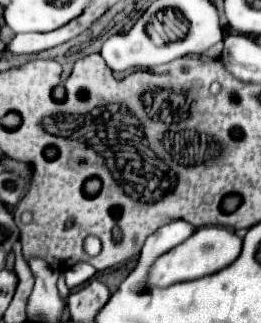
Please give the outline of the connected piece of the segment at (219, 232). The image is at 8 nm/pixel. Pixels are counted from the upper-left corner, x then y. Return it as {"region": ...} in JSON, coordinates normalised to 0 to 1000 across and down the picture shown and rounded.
{"region":[[[778,700],[755,706],[739,731],[724,731],[701,755],[670,762],[640,786],[609,793],[594,817],[571,830],[563,848],[563,885],[571,892],[632,892],[670,873],[709,873],[709,867],[747,867],[793,848],[824,848],[877,824],[923,780],[923,737],[885,712],[854,700]]]}

